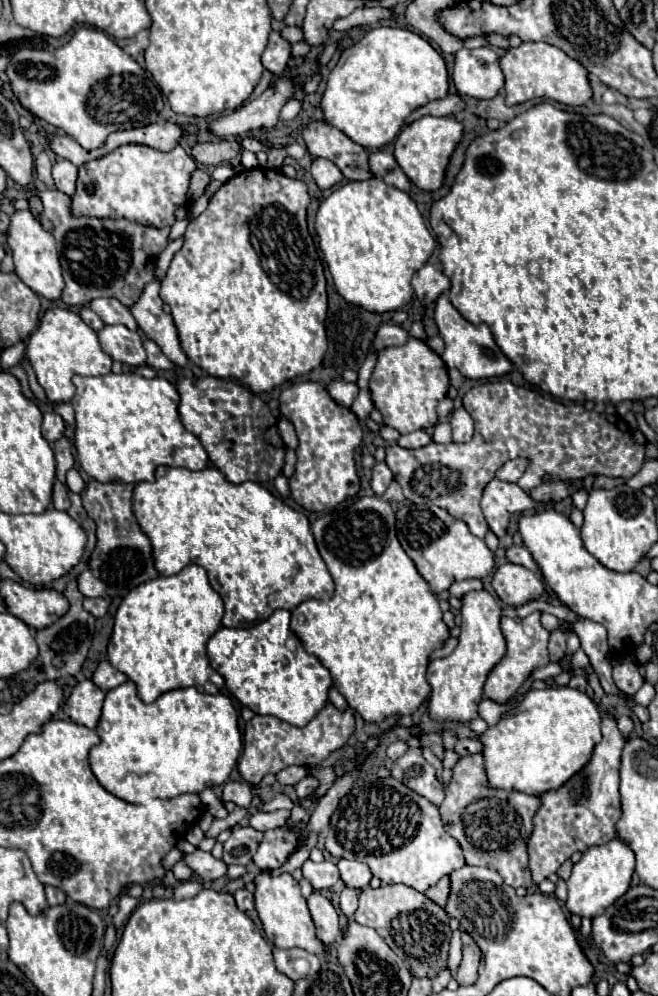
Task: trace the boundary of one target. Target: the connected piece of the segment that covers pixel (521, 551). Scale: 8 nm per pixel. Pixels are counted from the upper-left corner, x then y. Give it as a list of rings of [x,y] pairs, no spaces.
[[[514,545],[514,547],[510,547],[510,549],[508,549],[506,557],[508,557],[508,561],[510,561],[510,563],[524,565],[524,567],[528,567],[528,569],[532,569],[534,573],[538,573],[538,575],[540,575],[540,567],[538,567],[538,563],[534,561],[532,553],[530,553],[526,547],[516,547],[516,545]]]

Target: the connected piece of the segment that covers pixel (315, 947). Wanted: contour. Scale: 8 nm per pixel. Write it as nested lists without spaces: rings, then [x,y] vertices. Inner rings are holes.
[[[262,871],[256,877],[254,899],[256,899],[256,911],[262,921],[264,933],[268,937],[268,941],[274,943],[274,947],[280,947],[280,949],[300,947],[300,949],[312,951],[320,957],[328,955],[328,947],[324,947],[324,943],[318,939],[316,925],[312,921],[308,907],[306,907],[306,899],[302,897],[300,885],[298,885],[298,881],[292,879],[292,875],[282,873],[278,877],[272,877],[268,871]]]

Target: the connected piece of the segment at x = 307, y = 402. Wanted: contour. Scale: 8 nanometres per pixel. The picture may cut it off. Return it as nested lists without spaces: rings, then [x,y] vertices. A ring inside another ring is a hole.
[[[296,383],[280,395],[282,415],[294,425],[298,435],[296,471],[288,479],[290,497],[308,511],[332,511],[342,501],[360,491],[360,477],[356,471],[354,453],[362,441],[362,427],[358,417],[340,407],[320,383]]]

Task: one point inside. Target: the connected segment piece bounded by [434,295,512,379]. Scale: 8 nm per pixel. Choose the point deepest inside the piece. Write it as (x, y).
(472, 349)

